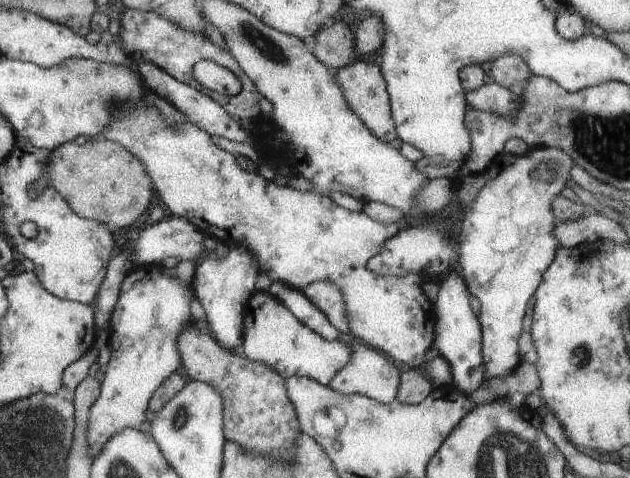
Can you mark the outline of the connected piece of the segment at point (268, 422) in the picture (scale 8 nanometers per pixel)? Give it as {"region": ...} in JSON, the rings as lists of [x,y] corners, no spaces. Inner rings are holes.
{"region":[[[188,324],[177,337],[177,350],[180,354],[181,372],[188,379],[212,384],[223,397],[223,434],[226,440],[238,444],[245,452],[266,454],[271,458],[291,460],[297,439],[301,431],[300,422],[293,404],[288,399],[285,379],[264,363],[253,362],[240,352],[228,351],[221,348],[216,340],[202,333],[200,329]]]}

